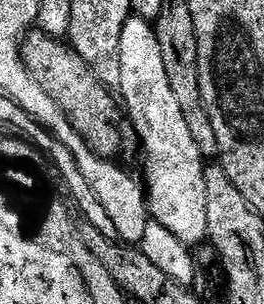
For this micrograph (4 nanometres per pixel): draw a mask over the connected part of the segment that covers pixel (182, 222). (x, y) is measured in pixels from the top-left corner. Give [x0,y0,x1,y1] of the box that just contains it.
[118,16,207,244]

